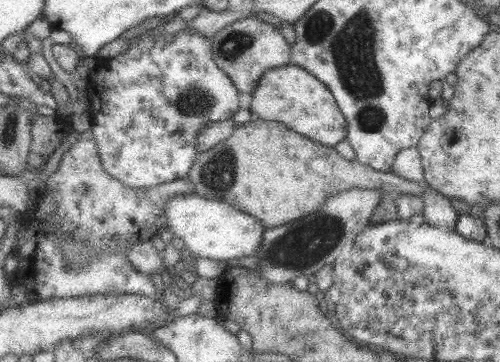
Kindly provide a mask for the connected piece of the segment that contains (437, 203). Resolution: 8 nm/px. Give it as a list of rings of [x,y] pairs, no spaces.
[[[427,186],[425,189],[425,196],[421,199],[425,200],[425,222],[443,227],[449,231],[456,231],[456,226],[460,214],[453,204],[451,198],[441,192]]]

